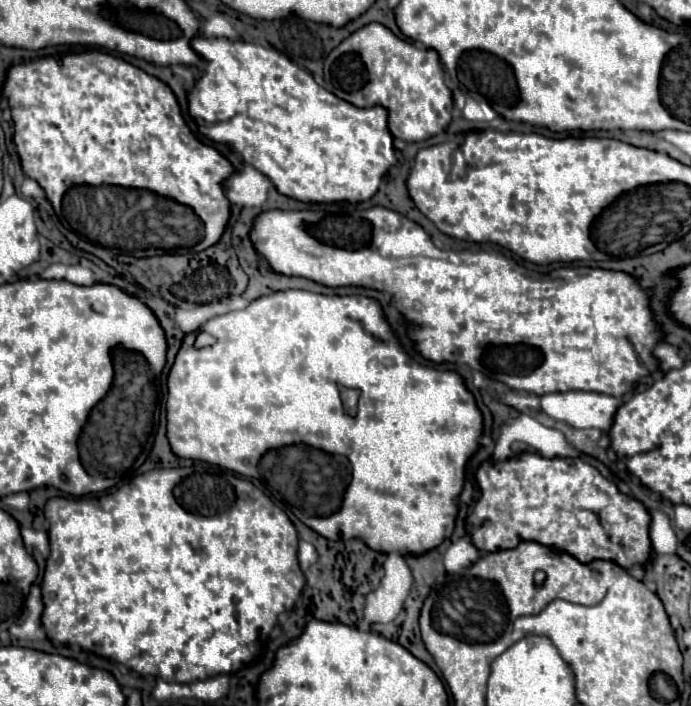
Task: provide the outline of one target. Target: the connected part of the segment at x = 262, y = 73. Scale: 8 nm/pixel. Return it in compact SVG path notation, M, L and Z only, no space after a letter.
M198 36L192 46L206 60L206 74L188 94L190 116L206 138L226 142L244 154L244 162L264 172L280 194L312 204L364 202L378 192L386 172L398 164L386 108L358 108L348 104L318 86L310 72L298 68L284 54L258 44Z

